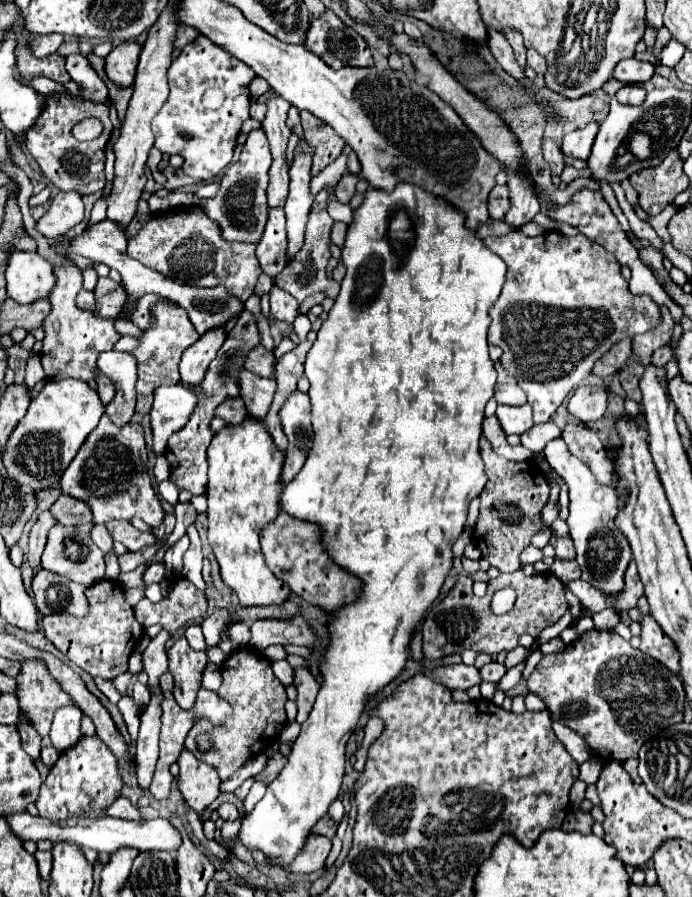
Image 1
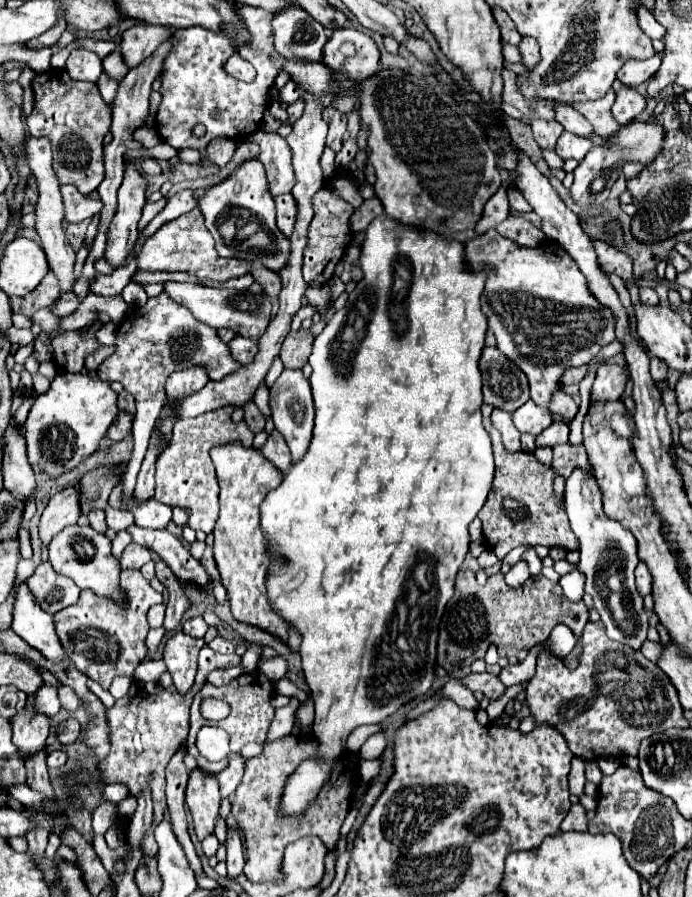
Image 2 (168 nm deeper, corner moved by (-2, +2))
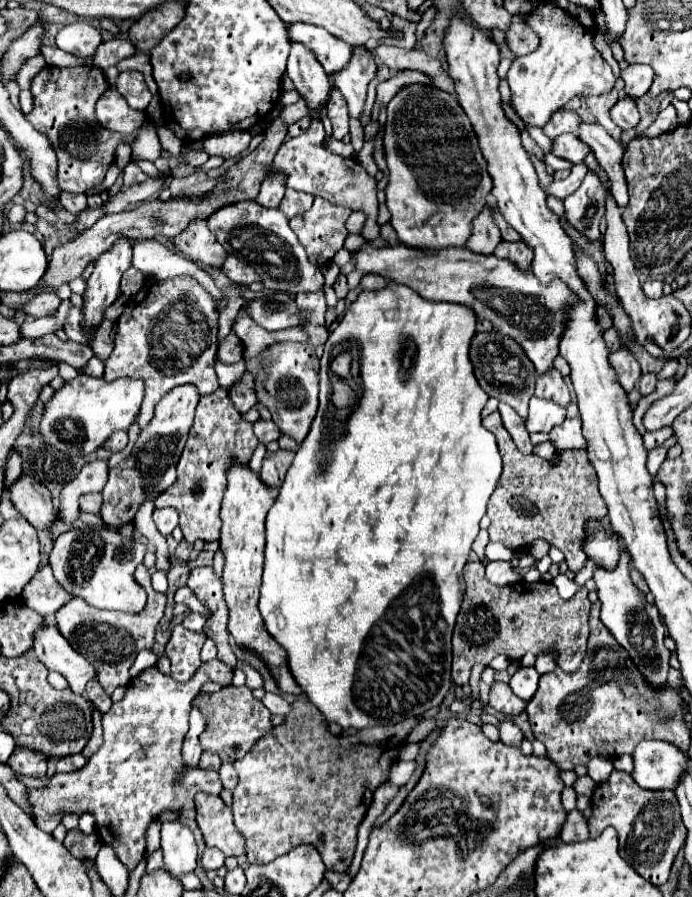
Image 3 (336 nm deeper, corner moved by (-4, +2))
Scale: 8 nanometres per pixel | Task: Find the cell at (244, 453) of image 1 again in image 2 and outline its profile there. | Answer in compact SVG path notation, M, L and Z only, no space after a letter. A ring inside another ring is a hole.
M224 444L212 448L212 462L216 466L218 482L220 482L220 518L214 528L214 560L220 572L222 584L228 592L228 602L234 620L256 626L280 642L284 642L292 652L300 648L300 634L286 628L288 624L276 616L266 600L266 572L270 564L266 558L264 536L260 530L260 504L270 490L274 490L282 482L282 472L266 460L260 450L244 448L242 444Z

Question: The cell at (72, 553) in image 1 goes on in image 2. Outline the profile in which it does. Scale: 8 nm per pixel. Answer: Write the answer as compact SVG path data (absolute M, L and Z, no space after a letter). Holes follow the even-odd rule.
M74 524L74 526L64 528L60 534L56 534L52 538L52 542L48 546L48 552L50 552L50 562L52 562L54 570L58 574L64 574L64 576L72 578L78 588L92 590L102 598L110 598L110 600L116 600L116 604L126 606L128 598L126 598L126 594L120 586L122 568L120 568L120 562L112 554L110 540L104 534L96 532L90 526Z

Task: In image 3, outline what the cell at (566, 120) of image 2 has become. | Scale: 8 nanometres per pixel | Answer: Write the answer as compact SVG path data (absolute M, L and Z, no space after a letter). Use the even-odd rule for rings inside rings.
M580 122L578 126L578 138L586 142L598 160L598 164L604 168L610 180L610 192L620 208L628 204L628 190L626 190L626 178L622 170L622 154L624 146L616 142L600 124Z

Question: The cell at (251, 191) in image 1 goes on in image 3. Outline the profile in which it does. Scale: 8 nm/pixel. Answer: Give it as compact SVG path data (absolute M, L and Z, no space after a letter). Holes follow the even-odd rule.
M256 200L228 204L208 216L208 228L214 232L222 248L250 264L262 278L268 290L278 292L318 292L324 286L324 276L308 262L304 246L288 226L288 218L278 208L266 208Z

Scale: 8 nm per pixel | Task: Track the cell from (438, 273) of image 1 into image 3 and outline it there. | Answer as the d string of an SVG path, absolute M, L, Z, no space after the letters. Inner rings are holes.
M388 278L386 280L386 286L382 290L362 290L358 294L358 298L350 304L350 308L344 312L344 316L340 318L338 326L334 330L330 330L328 334L328 340L324 344L324 356L320 358L320 408L318 408L318 414L312 422L312 428L308 432L308 438L300 444L296 456L294 456L294 462L292 466L288 468L286 472L286 478L280 486L280 494L276 498L276 502L272 504L272 508L268 510L268 516L266 516L266 560L264 560L264 584L262 584L262 590L260 590L260 612L262 612L262 618L264 618L264 624L270 632L270 636L282 644L288 652L288 664L290 664L290 672L292 676L296 678L296 682L300 684L300 688L308 694L310 702L324 714L326 720L330 722L336 722L336 724L344 724L344 728L368 728L368 726L380 726L380 724L394 724L394 722L400 722L404 718L410 718L410 716L418 716L434 706L438 706L442 702L442 698L446 696L450 684L452 684L452 678L450 678L450 662L452 662L452 646L450 646L450 638L452 638L452 628L454 628L454 622L456 622L456 614L460 610L460 604L462 604L462 596L464 596L464 580L462 580L462 568L468 560L468 554L470 554L470 548L472 548L472 542L474 538L478 536L478 522L480 518L486 514L486 506L488 506L488 500L498 484L498 478L500 478L500 472L502 472L502 460L500 460L500 454L498 454L498 446L496 446L496 436L492 432L488 432L484 426L482 426L482 408L488 400L488 394L480 388L476 376L474 376L474 368L472 368L472 362L470 362L470 342L476 334L476 312L470 308L470 306L464 306L464 304L454 304L454 302L432 302L432 300L426 300L422 298L420 294L416 294L410 286L406 284L398 284L396 280ZM404 342L412 342L414 344L414 354L410 358L410 364L404 364Z

